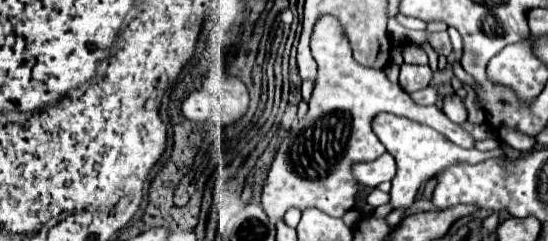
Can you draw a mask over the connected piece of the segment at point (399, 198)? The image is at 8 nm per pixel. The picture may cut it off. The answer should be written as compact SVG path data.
M380 113L374 121L372 121L372 129L378 135L378 139L382 141L382 145L386 147L386 151L396 159L398 171L396 177L392 179L392 191L390 191L390 203L394 205L394 209L398 207L410 207L414 203L414 197L420 189L420 185L432 177L436 177L440 171L456 165L456 163L477 164L489 158L498 158L504 155L501 148L491 151L479 151L476 149L463 149L452 141L448 141L442 133L438 133L436 129L428 127L428 125L420 125L416 121L410 121L406 117L398 117L392 113Z

